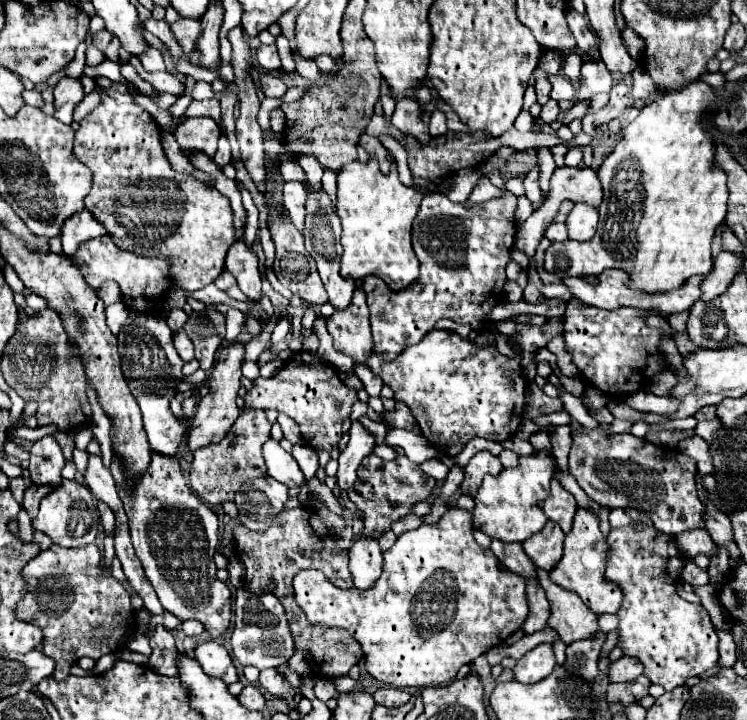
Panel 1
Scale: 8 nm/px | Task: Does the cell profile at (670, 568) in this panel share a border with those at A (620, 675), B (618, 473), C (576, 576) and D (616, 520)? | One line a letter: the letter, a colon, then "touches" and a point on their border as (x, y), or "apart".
A: touches (638, 659)
B: touches (663, 531)
C: touches (610, 580)
D: touches (625, 526)

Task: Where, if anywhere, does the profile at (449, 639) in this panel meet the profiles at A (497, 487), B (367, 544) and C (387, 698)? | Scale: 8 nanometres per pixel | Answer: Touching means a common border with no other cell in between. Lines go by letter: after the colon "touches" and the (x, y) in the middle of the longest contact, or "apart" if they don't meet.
A: touches (472, 519)
B: touches (375, 579)
C: touches (396, 687)

